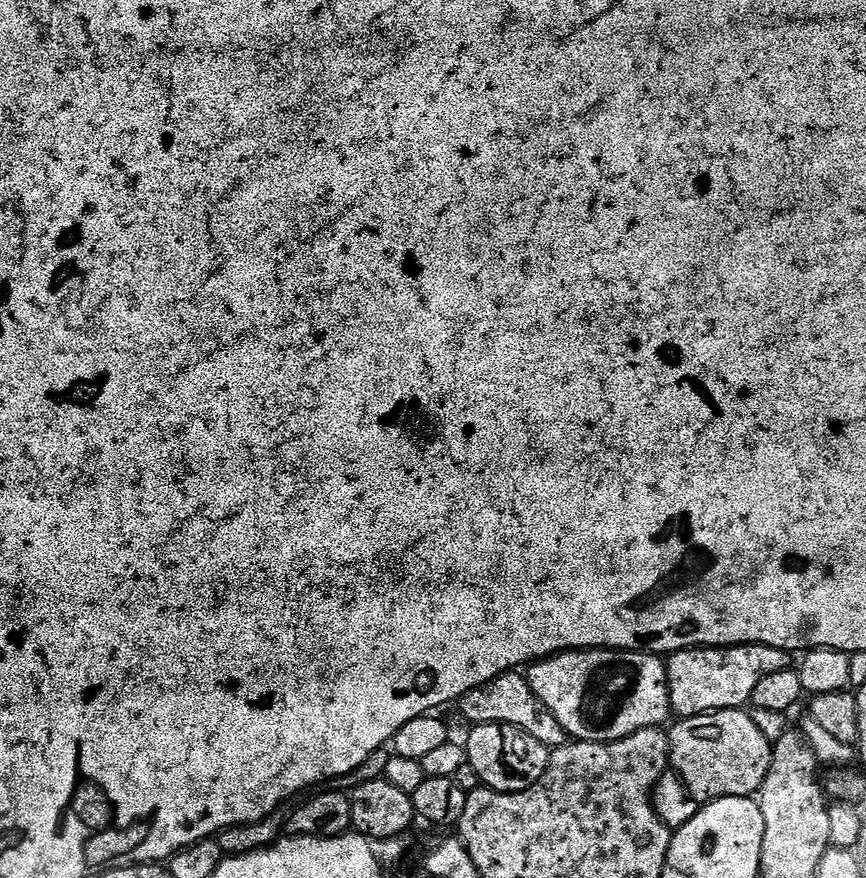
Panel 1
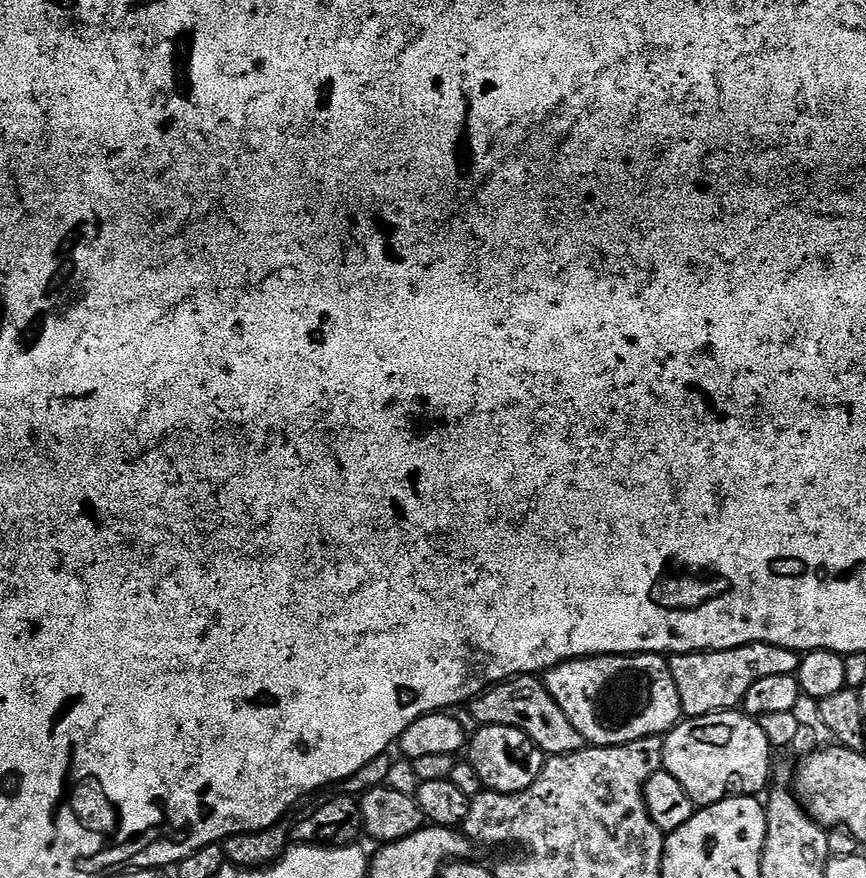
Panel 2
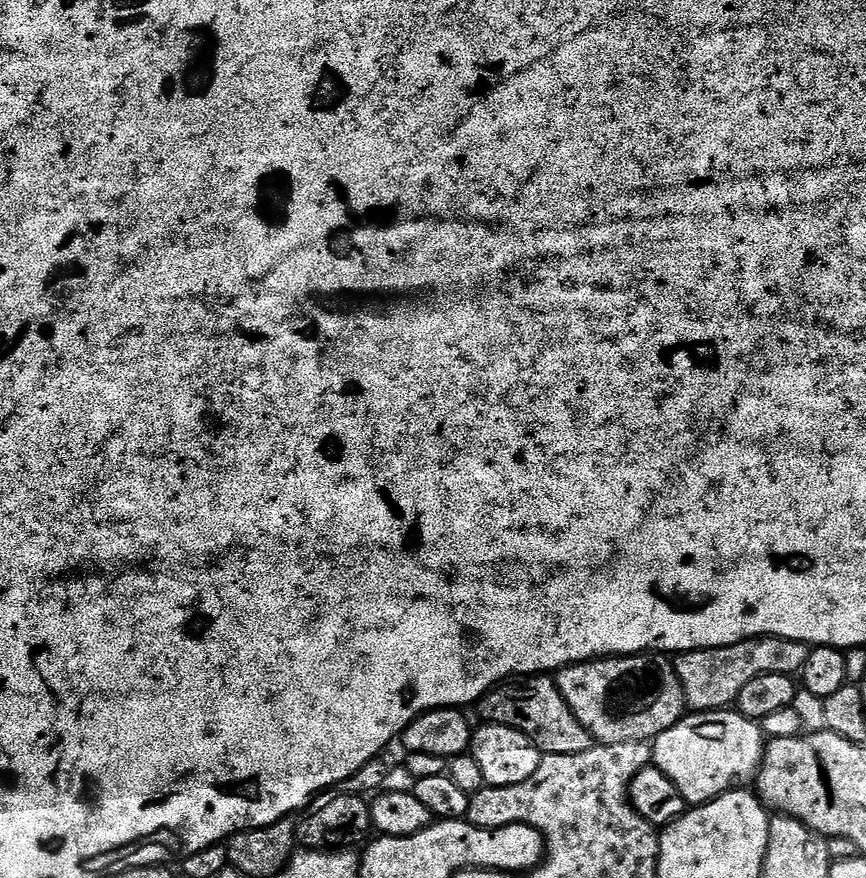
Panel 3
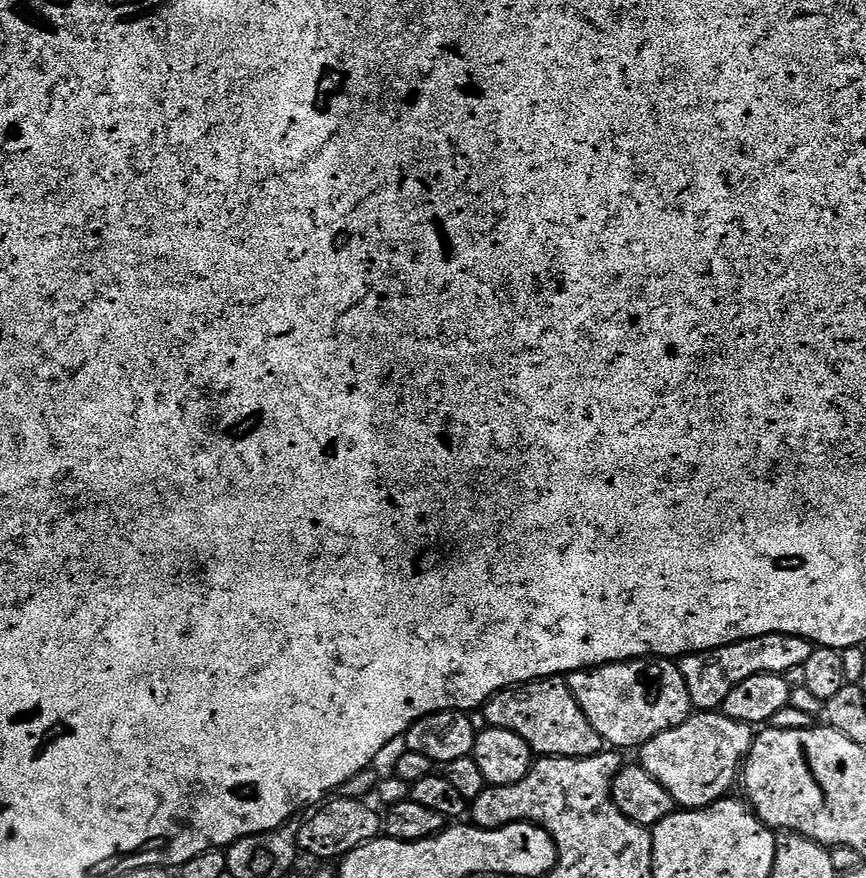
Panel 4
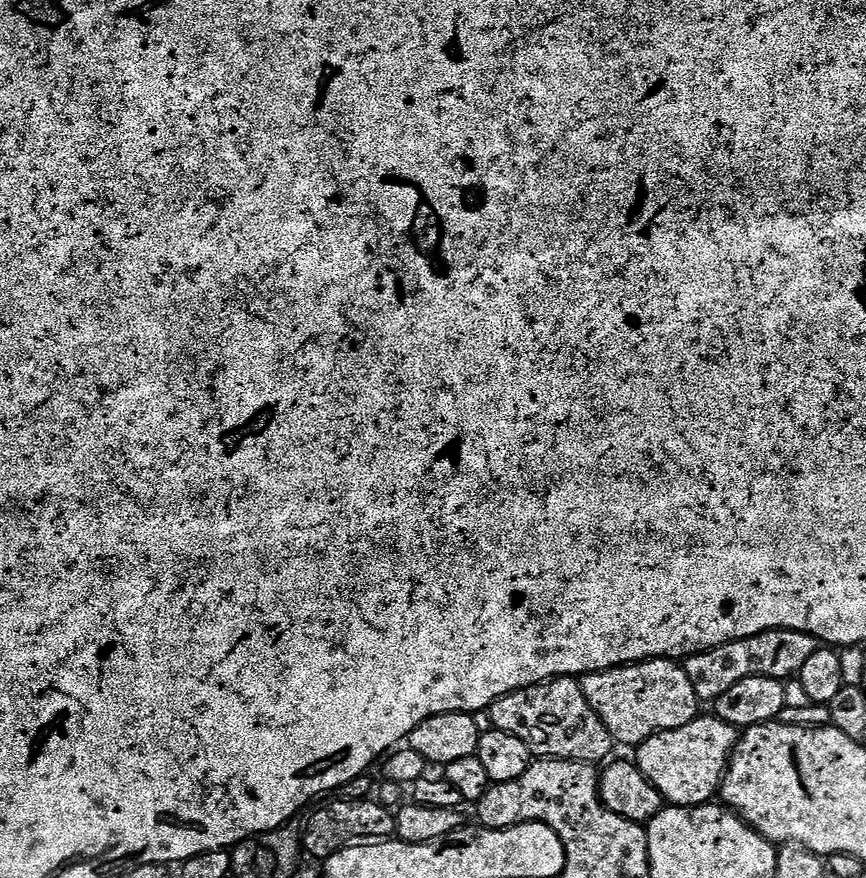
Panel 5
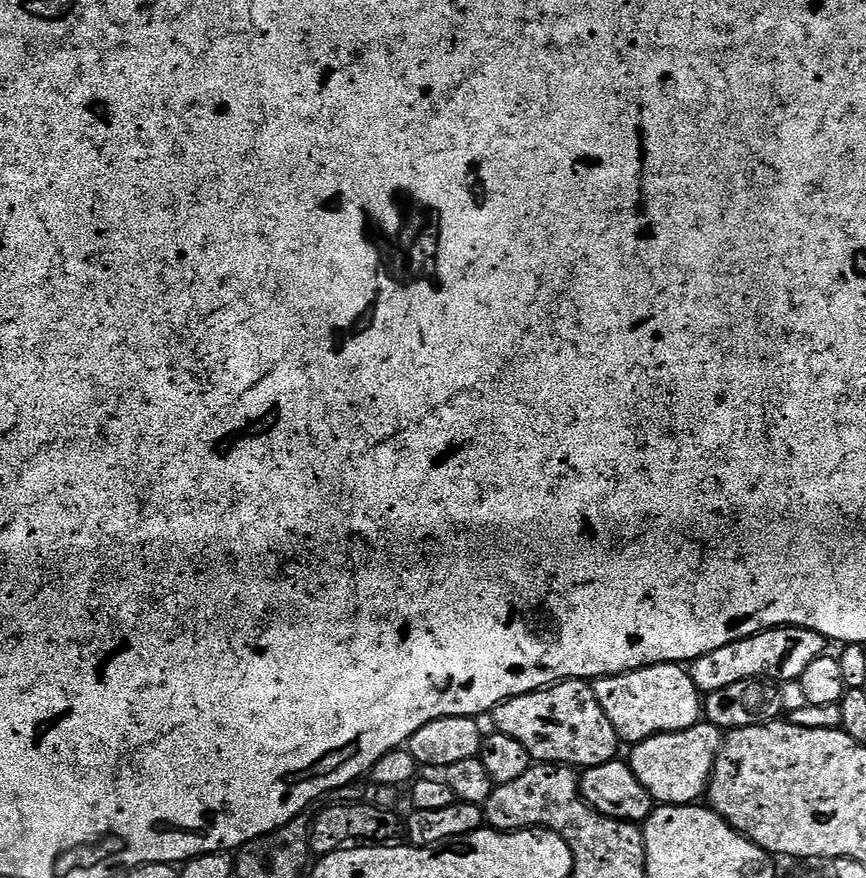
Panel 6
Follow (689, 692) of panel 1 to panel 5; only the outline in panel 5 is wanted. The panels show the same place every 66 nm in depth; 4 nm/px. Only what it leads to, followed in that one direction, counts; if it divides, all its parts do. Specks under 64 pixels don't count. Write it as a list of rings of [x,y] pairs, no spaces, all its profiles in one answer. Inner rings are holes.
[[[775,628],[705,652],[695,652],[683,661],[682,667],[686,678],[690,678],[690,686],[694,686],[697,701],[714,702],[719,696],[726,694],[730,686],[742,682],[742,678],[765,676],[784,682],[787,681],[787,676],[795,677],[802,670],[802,665],[810,659],[810,654],[816,652],[817,647],[815,636],[798,630]]]

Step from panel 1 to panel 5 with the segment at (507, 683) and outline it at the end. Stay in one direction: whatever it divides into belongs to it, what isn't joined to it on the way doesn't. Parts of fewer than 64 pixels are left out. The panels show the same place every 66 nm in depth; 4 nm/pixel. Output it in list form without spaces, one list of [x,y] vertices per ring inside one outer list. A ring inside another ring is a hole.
[[[557,676],[555,680],[535,684],[533,688],[519,688],[495,700],[486,709],[486,716],[492,719],[492,728],[522,738],[536,758],[549,756],[552,762],[577,760],[580,764],[596,764],[613,755],[612,735],[606,730],[602,718],[594,714],[594,706],[586,702],[586,694],[582,694],[582,686],[575,676]]]

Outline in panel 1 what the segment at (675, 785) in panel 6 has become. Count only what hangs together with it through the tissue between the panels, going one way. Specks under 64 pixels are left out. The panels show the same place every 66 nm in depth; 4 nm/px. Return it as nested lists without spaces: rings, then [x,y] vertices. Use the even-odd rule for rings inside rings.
[[[727,708],[689,720],[677,719],[675,723],[668,732],[670,764],[694,799],[707,802],[723,796],[755,797],[759,793],[770,770],[772,745],[762,738],[762,730],[754,726],[747,711]]]

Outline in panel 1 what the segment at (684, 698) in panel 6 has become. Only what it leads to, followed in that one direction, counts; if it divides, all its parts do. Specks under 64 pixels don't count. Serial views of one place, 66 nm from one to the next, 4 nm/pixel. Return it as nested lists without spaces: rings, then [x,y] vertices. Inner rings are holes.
[[[582,648],[537,660],[527,669],[530,690],[558,718],[569,738],[585,744],[609,744],[638,730],[669,723],[668,665],[650,652]]]

